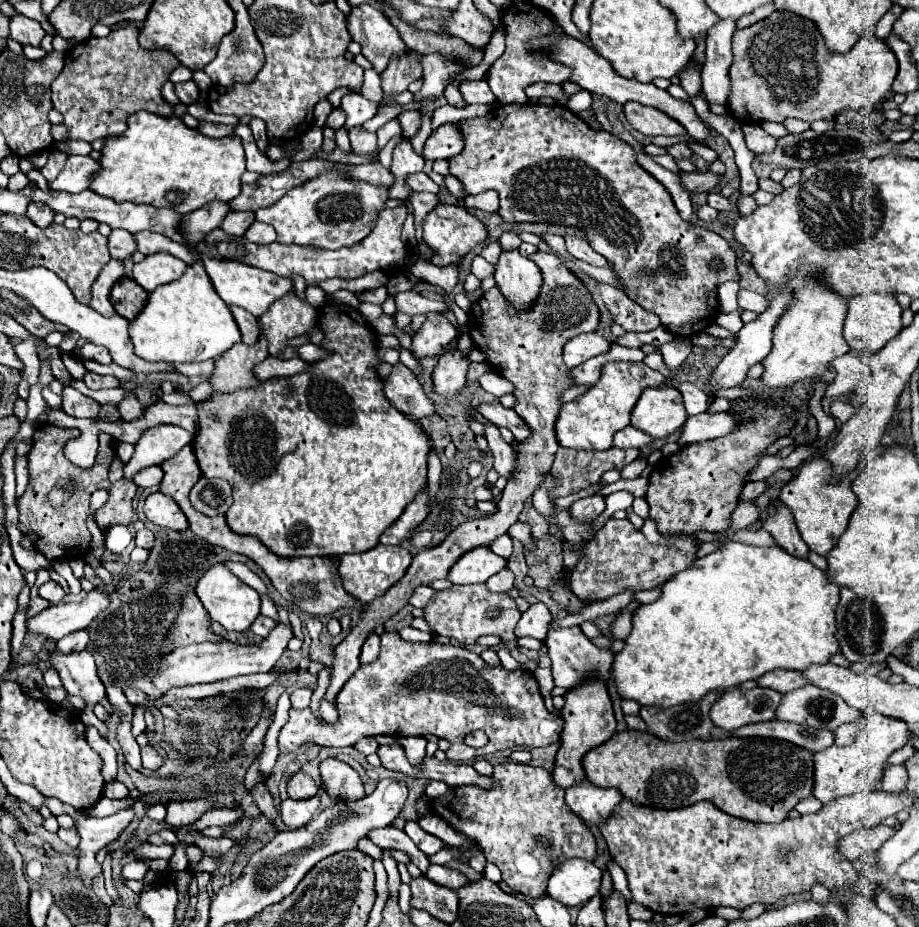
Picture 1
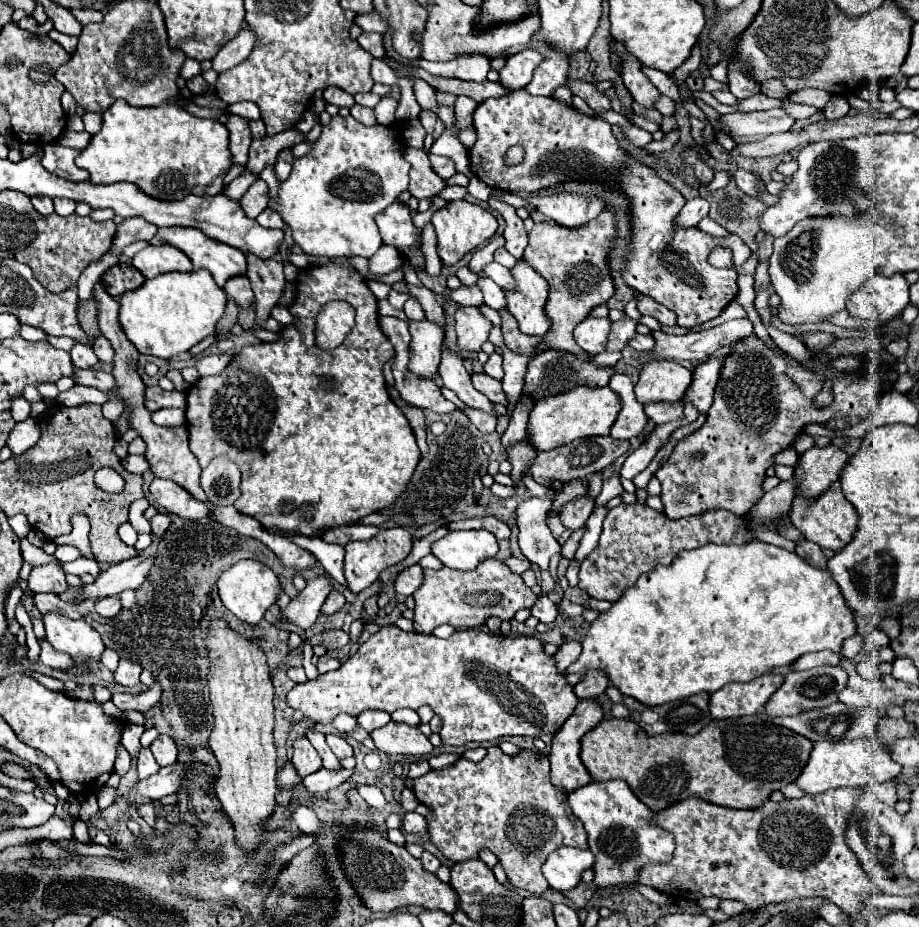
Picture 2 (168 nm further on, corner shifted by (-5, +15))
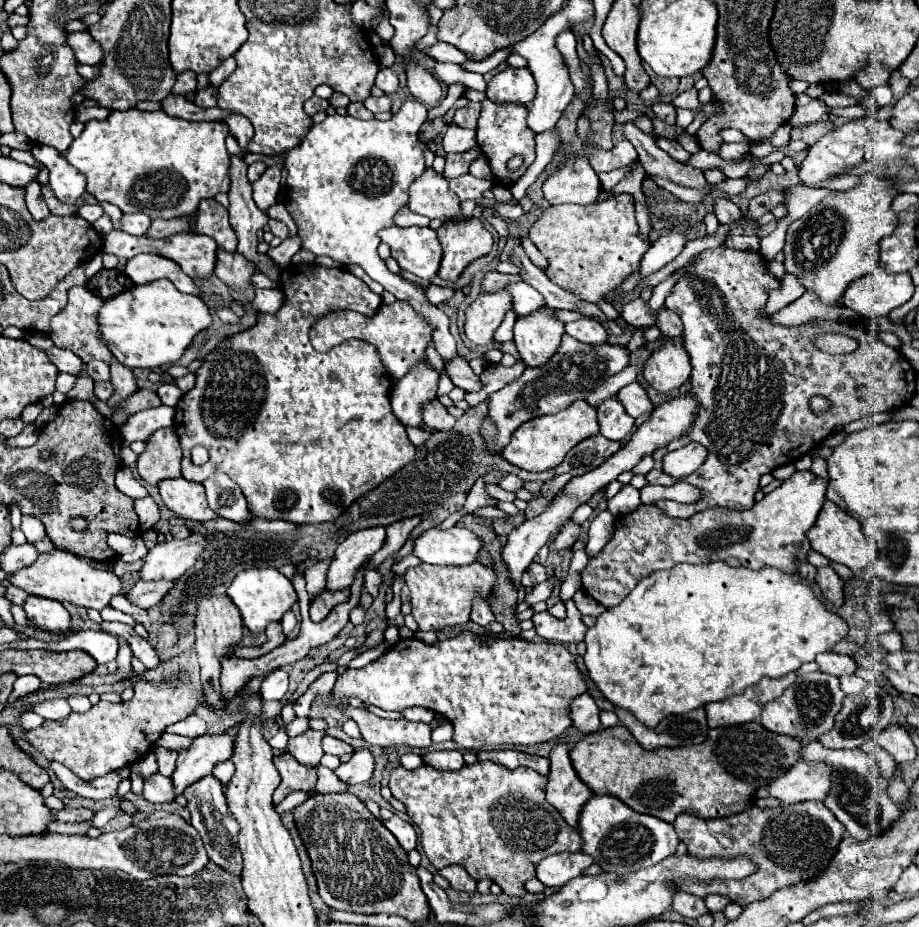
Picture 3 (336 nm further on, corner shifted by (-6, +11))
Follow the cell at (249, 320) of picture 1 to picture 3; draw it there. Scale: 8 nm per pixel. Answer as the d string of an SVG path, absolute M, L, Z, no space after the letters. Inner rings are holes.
M218 249L218 263L216 263L216 275L222 279L230 289L244 291L250 285L250 277L254 267L240 257L240 253L228 253L224 249Z

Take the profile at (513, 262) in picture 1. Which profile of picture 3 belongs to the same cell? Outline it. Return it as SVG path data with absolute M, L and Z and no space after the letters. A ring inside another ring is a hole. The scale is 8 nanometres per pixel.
M546 307L518 317L514 325L514 343L528 367L546 363L558 349L564 335L564 323L556 317L556 309Z

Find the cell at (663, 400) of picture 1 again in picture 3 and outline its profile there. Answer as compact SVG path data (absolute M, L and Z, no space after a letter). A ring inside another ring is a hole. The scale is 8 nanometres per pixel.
M666 343L652 353L644 367L644 379L662 395L682 387L690 379L690 359L682 345Z

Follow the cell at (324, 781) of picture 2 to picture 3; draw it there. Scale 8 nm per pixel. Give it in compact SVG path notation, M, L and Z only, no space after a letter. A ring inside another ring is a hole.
M366 749L354 751L354 755L352 755L352 759L348 763L342 763L338 769L334 769L338 779L348 783L348 785L368 781L372 777L372 771L374 771L374 757Z

